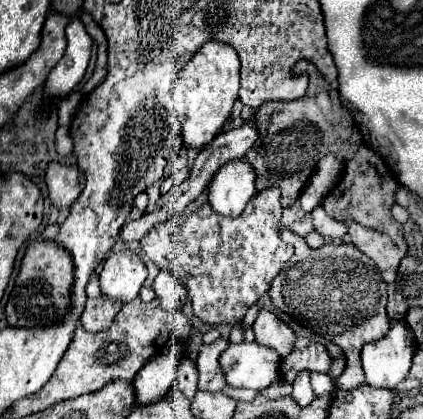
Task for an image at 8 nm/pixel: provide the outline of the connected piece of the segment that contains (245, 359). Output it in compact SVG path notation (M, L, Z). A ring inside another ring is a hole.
M242 340L238 344L228 342L228 348L220 356L220 366L226 382L236 388L264 390L280 378L280 356L274 348L260 346L256 340Z

